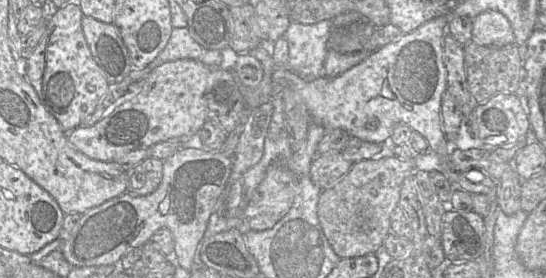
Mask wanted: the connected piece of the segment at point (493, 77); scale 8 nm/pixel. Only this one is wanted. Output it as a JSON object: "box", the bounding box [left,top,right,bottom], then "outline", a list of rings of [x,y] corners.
{"box":[464,40,525,106],"outline":[[[471,40],[464,46],[467,88],[476,106],[486,102],[498,93],[517,93],[525,52],[525,44],[520,46],[512,44],[496,48],[478,45]]]}

